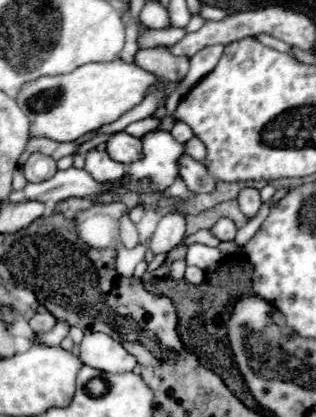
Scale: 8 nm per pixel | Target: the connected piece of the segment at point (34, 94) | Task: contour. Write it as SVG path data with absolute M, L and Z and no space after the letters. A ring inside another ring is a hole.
M122 59L108 63L88 63L66 75L40 77L36 83L24 87L16 101L28 115L32 137L76 141L92 131L98 131L102 125L114 123L126 111L140 105L146 97L146 91L158 79L160 77L156 73L144 71L142 67L136 67L134 63L126 63Z

